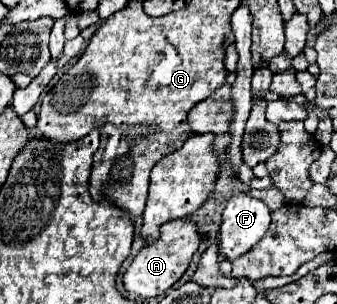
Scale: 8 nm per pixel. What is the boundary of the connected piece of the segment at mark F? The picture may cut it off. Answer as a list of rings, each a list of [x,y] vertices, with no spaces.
[[[235,194],[225,210],[219,230],[219,254],[227,260],[235,260],[251,250],[267,232],[271,222],[271,210],[249,194]]]

